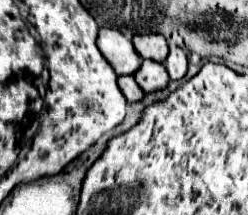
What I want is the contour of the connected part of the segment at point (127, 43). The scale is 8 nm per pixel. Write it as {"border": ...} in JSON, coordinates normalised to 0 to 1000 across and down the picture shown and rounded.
{"border":[[[407,130],[391,167],[391,214],[472,344],[544,344],[577,279],[544,242],[528,186],[512,186],[464,130]]]}

